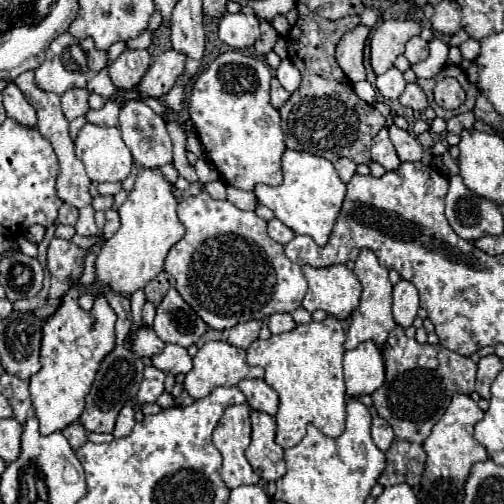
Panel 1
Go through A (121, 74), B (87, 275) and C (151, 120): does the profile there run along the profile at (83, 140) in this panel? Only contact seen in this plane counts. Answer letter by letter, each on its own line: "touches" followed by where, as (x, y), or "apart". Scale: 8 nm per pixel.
A: apart
B: apart
C: touches (125, 144)

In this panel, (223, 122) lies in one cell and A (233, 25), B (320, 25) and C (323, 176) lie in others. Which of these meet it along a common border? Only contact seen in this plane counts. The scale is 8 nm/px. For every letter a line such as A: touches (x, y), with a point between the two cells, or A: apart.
A: touches (236, 49)
B: touches (281, 129)
C: touches (282, 175)

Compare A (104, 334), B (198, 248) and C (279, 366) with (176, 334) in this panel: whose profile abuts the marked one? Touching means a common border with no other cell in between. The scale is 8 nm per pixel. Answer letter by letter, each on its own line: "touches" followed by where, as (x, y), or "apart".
A: apart
B: touches (191, 308)
C: apart

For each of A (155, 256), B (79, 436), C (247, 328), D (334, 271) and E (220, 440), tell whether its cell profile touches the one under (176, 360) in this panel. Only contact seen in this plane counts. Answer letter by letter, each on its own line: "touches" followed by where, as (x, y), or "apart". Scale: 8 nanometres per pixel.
A: apart
B: apart
C: apart
D: apart
E: apart

